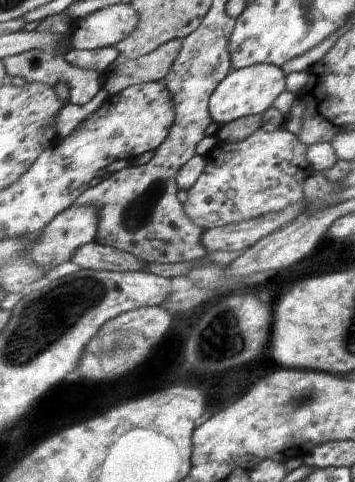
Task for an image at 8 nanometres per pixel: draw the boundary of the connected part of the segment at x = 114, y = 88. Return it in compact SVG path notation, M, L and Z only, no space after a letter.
M183 39L170 40L137 59L128 59L126 55L120 54L111 65L104 69L103 89L109 95L119 95L131 86L149 81L163 82L172 69L182 45Z

